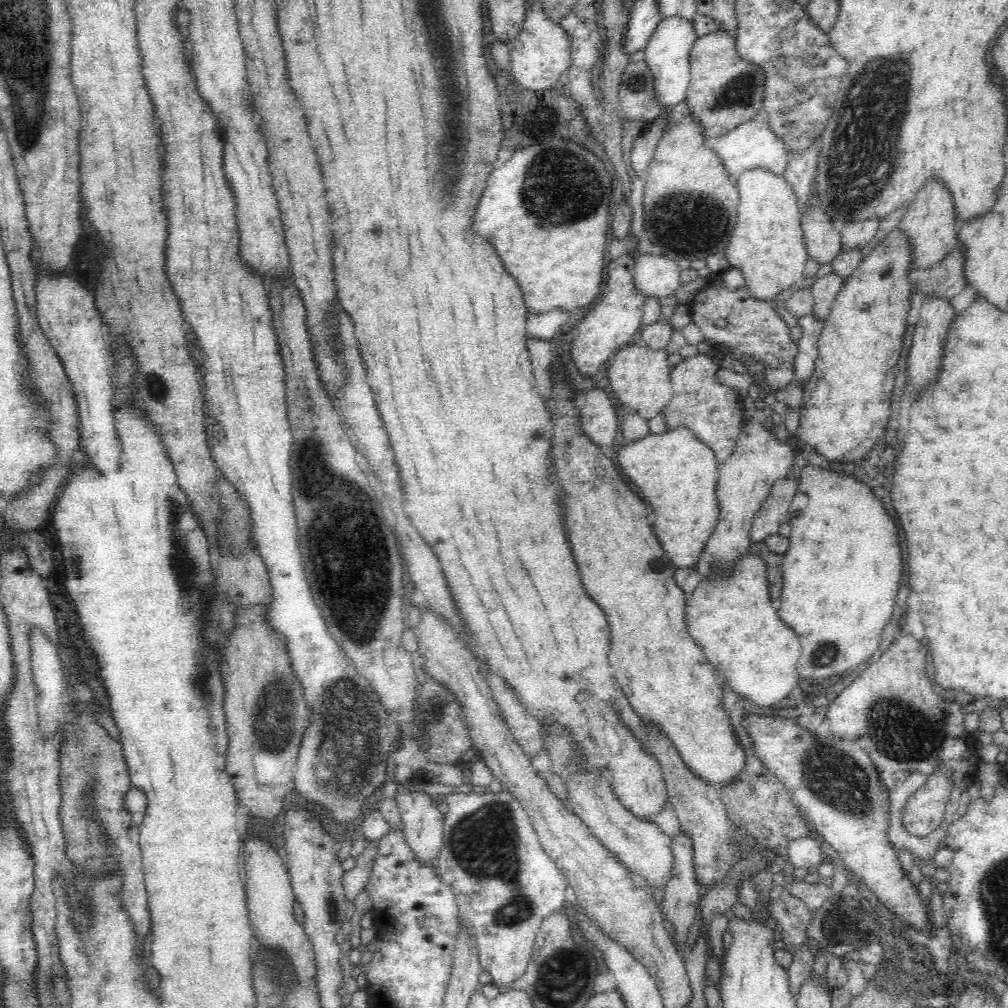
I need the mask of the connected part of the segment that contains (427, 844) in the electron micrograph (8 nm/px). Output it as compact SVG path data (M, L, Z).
M400 785L395 797L406 843L418 861L436 866L435 858L443 839L444 815L430 795L420 790L408 790L407 786Z

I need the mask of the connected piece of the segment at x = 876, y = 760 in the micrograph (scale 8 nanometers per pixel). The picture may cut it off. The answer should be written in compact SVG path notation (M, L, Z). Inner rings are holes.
M912 634L892 641L877 662L846 686L827 708L830 734L856 740L868 754L886 785L890 798L888 839L894 851L909 850L914 857L933 858L938 843L945 840L950 825L957 821L971 803L968 786L978 780L977 738L968 734L962 706L948 702L932 688L926 672L928 650ZM936 768L944 768L951 778L951 794L944 820L930 835L912 836L902 825L902 810L911 795L922 786Z

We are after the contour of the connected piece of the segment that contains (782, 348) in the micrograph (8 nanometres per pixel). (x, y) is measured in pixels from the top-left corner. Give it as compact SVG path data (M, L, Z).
M730 267L715 275L706 287L695 294L688 307L691 321L698 326L705 339L720 346L722 354L730 354L740 360L748 357L766 365L764 382L771 392L783 389L794 380L798 343L792 341L791 329L774 311L772 303L752 297L740 269Z

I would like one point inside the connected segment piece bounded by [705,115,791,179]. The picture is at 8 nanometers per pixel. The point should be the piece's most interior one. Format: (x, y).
(751, 144)

